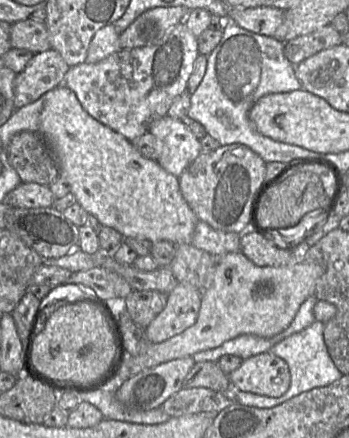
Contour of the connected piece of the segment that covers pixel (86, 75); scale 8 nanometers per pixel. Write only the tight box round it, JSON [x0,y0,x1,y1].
[61,21,199,141]

